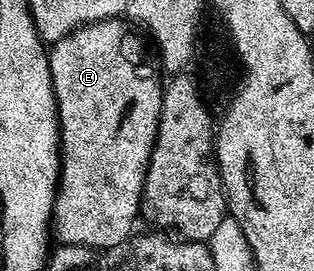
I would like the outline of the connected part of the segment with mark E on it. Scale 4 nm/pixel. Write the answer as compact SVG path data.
M123 19L99 20L93 24L81 24L66 38L48 48L48 65L50 66L50 78L52 89L56 99L56 118L60 122L60 181L56 183L56 201L52 207L51 231L60 244L73 244L74 246L86 246L93 250L99 248L116 248L119 244L127 245L133 235L132 227L140 216L140 201L144 198L144 183L146 182L146 170L150 162L150 154L154 150L154 142L158 134L158 122L162 114L162 98L165 85L160 84L161 65L150 47L149 41L139 36L140 33L131 23Z

